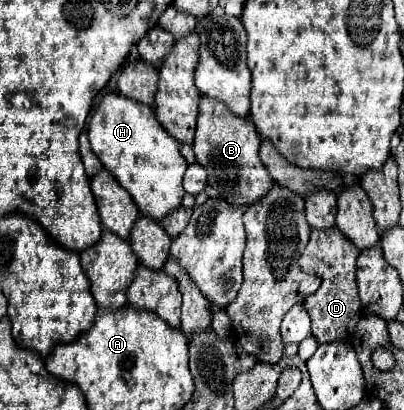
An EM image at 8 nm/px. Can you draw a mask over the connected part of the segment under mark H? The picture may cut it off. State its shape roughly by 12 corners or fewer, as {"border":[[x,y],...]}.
{"border":[[107,94],[93,154],[161,222],[187,162],[151,106]]}

